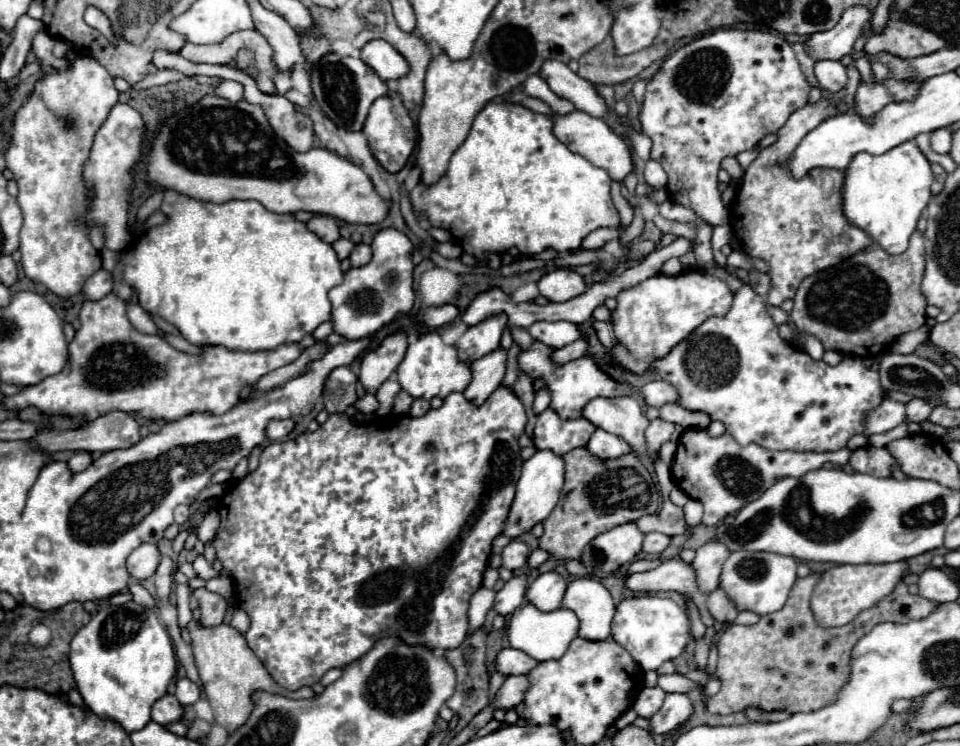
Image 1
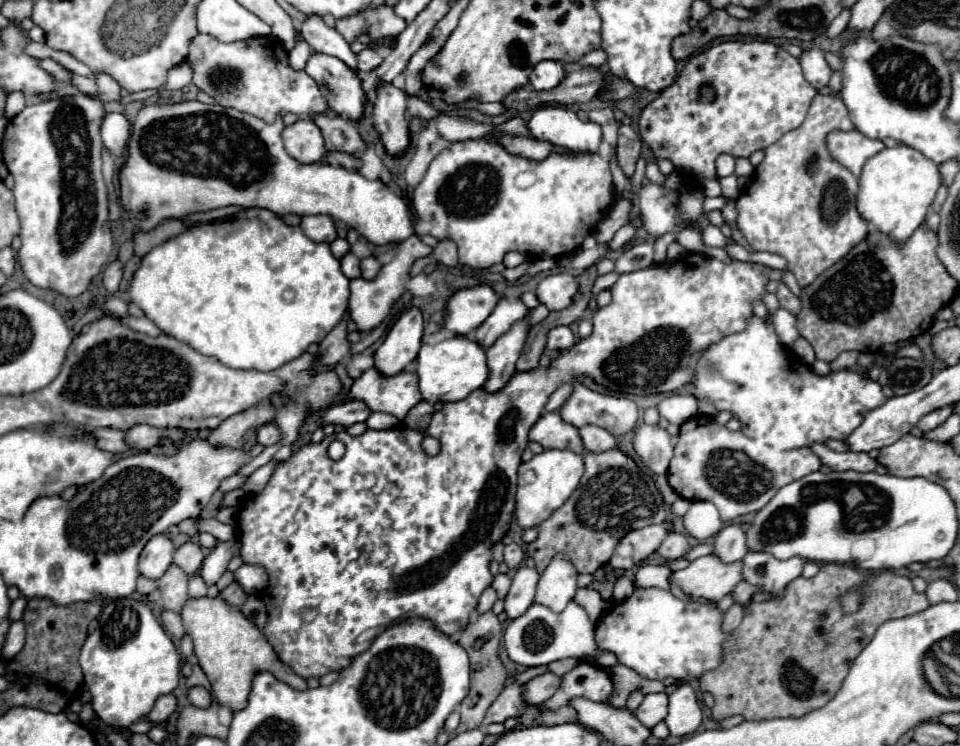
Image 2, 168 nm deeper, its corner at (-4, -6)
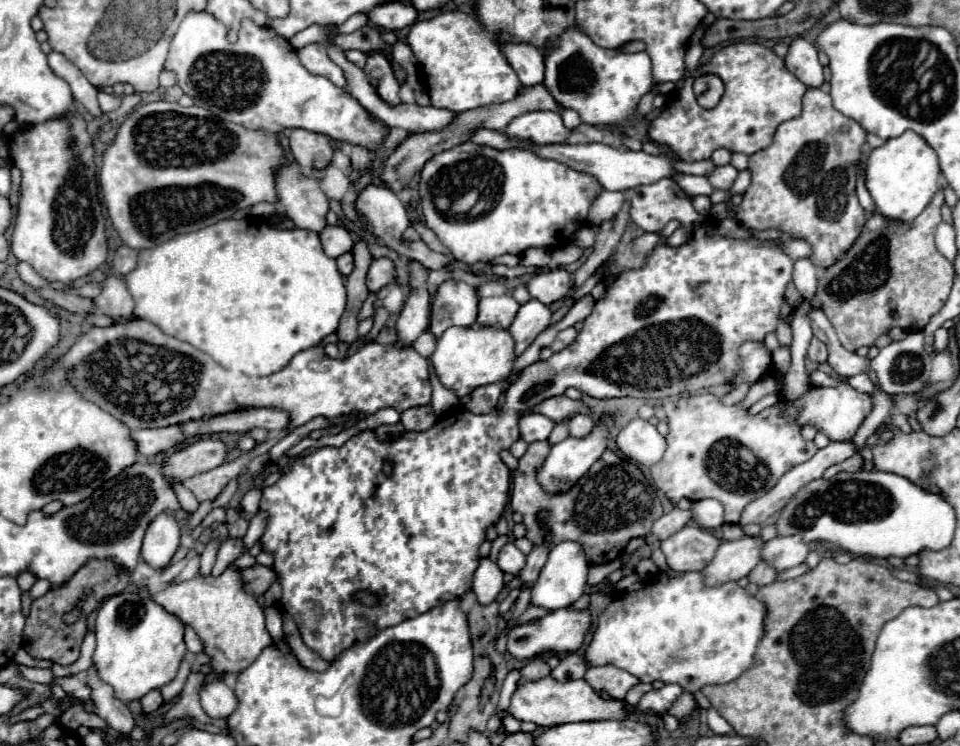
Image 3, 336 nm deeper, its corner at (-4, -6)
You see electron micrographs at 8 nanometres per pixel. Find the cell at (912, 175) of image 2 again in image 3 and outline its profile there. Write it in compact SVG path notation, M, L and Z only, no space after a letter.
M905 131L901 137L887 139L869 155L867 189L875 201L875 209L889 219L911 223L937 193L941 185L939 179L941 171L937 153L915 131Z

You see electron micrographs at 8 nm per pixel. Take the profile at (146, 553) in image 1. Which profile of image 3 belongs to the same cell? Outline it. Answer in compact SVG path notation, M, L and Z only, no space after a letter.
M171 513L157 515L149 523L149 531L145 531L141 557L151 567L167 567L179 547L179 535L179 523Z

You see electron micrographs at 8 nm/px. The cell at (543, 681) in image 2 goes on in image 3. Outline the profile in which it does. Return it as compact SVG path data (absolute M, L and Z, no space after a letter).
M569 653L567 657L561 659L561 663L551 671L551 675L557 681L571 681L571 679L583 679L587 671L585 657L581 653Z

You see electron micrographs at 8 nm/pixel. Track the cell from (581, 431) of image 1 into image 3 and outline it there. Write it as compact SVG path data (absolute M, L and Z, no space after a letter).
M527 413L519 419L519 433L521 433L521 439L525 439L527 443L543 441L549 437L551 431L553 431L553 421L545 415Z

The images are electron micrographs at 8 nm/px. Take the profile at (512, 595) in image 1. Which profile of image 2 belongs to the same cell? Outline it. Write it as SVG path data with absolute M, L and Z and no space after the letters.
M519 567L515 571L513 585L505 597L505 613L509 619L521 617L533 605L537 581L539 581L539 573L535 569Z

